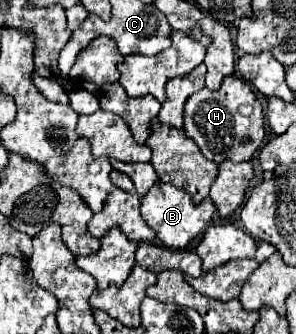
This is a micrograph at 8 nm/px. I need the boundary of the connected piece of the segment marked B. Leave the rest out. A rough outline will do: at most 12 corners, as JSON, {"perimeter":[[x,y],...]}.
{"perimeter":[[156,183],[142,219],[170,249],[184,249],[210,223],[212,199]]}

